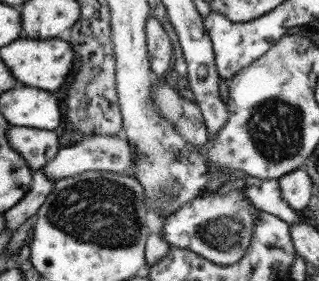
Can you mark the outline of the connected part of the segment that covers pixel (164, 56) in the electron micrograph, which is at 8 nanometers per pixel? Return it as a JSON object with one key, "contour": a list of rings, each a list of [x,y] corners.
{"contour":[[[151,16],[146,22],[145,34],[150,69],[155,77],[163,78],[172,61],[172,42],[162,24]]]}

